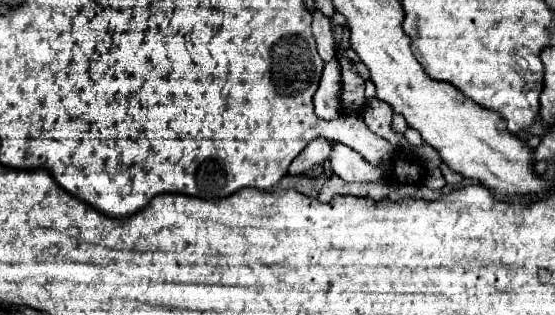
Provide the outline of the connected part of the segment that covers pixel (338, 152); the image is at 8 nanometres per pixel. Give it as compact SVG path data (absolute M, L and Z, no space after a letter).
M332 143L330 165L332 165L332 171L344 181L378 181L382 177L380 169L364 161L360 153L356 153L354 149L348 149L348 145L344 143Z

